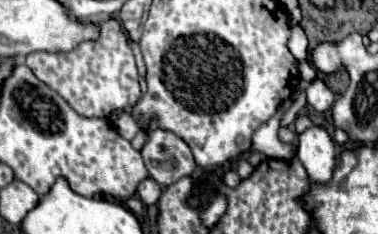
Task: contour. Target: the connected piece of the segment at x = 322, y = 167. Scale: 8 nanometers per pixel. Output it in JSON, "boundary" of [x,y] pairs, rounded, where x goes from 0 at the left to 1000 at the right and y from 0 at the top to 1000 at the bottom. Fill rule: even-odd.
{"boundary":[[[825,538],[788,590],[788,684],[815,735],[825,786],[868,786],[878,769],[884,718],[894,701],[889,615],[857,547]]]}

